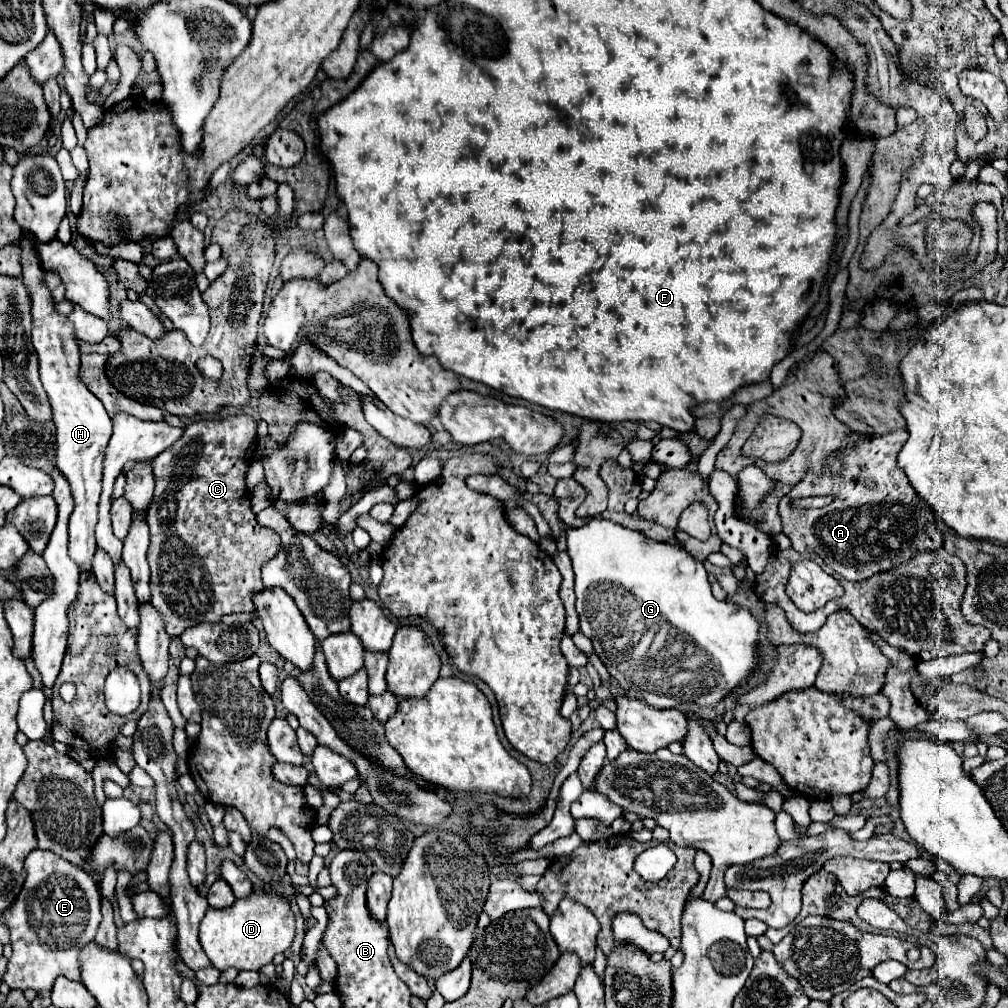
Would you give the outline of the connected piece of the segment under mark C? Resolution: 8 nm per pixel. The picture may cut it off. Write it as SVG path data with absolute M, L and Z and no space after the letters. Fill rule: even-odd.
M232 414L226 416L222 420L194 420L184 428L184 434L178 442L174 442L174 446L170 446L170 450L164 450L162 454L158 454L158 458L152 460L152 468L154 468L154 476L156 476L156 490L154 490L154 498L150 502L148 508L148 526L150 526L150 548L148 548L148 562L150 562L150 570L152 570L152 580L150 580L150 588L152 588L152 604L154 608L164 616L166 622L166 632L170 636L180 636L186 628L196 626L200 622L220 622L222 616L226 614L234 614L234 612L254 612L254 602L252 596L264 590L264 584L260 580L260 568L262 564L266 564L268 560L272 560L276 556L276 552L280 550L280 538L278 534L274 534L274 530L260 526L256 520L256 514L252 512L250 506L250 496L248 496L248 488L246 488L246 470L252 464L252 456L256 450L256 422L250 414Z

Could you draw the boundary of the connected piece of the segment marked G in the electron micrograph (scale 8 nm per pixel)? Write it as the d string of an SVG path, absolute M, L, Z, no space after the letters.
M592 518L580 528L566 528L566 552L572 560L572 568L576 574L576 612L580 616L580 632L586 634L592 640L596 656L602 660L602 664L608 668L612 678L626 690L636 692L642 700L646 700L654 708L684 708L684 704L696 704L696 706L716 706L724 696L734 692L740 684L744 684L760 666L760 654L758 654L758 630L760 622L754 618L754 614L738 604L732 602L720 602L712 596L708 572L704 570L704 564L696 558L692 558L682 546L668 544L668 542L656 542L646 538L640 532L628 530L620 524L614 524L610 520Z

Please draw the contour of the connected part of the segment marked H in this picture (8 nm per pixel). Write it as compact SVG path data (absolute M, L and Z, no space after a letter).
M22 236L18 240L18 246L22 250L22 256L20 256L22 280L26 288L30 290L30 298L32 298L32 344L40 358L40 380L50 398L52 422L56 426L58 470L68 480L74 502L76 502L70 514L70 524L68 524L70 558L82 570L92 570L90 560L96 550L94 526L96 526L98 500L100 500L100 490L102 490L102 458L104 458L104 448L108 444L108 438L112 434L112 422L102 402L78 378L80 356L82 356L78 338L74 334L74 326L70 326L70 320L56 312L52 292L42 282L44 270L36 254L34 242L30 240L30 236Z

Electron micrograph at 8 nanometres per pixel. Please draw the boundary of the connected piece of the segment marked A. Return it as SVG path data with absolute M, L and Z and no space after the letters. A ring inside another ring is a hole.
M894 430L884 436L864 436L856 446L846 450L844 470L840 478L842 482L832 480L828 476L820 476L820 478L814 474L804 476L802 482L790 494L786 494L786 498L782 498L782 504L780 504L782 532L792 540L792 548L796 552L816 552L832 570L836 570L846 580L864 580L864 578L870 578L872 574L886 572L898 566L898 562L900 564L906 562L916 552L942 548L944 540L942 540L942 534L938 532L934 510L914 492L906 474L898 468L896 458L906 440L908 440L906 430ZM810 494L834 494L836 500L826 508L794 510L794 506L790 506L794 498L806 498Z

